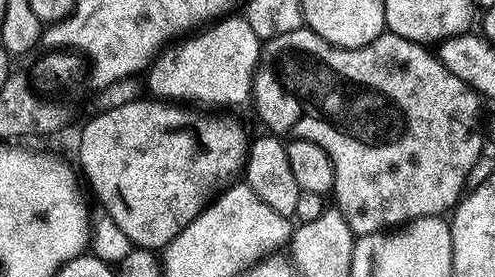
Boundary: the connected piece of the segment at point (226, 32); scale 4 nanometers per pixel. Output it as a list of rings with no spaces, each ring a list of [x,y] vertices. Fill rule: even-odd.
[[[224,16],[214,24],[208,25],[202,32],[180,41],[171,49],[160,53],[145,74],[147,86],[155,93],[152,95],[156,99],[187,100],[183,98],[189,98],[201,102],[217,102],[221,105],[218,107],[229,108],[239,106],[243,101],[248,101],[251,98],[251,80],[254,77],[255,65],[259,62],[261,40],[255,35],[253,28],[249,28],[246,17]]]

